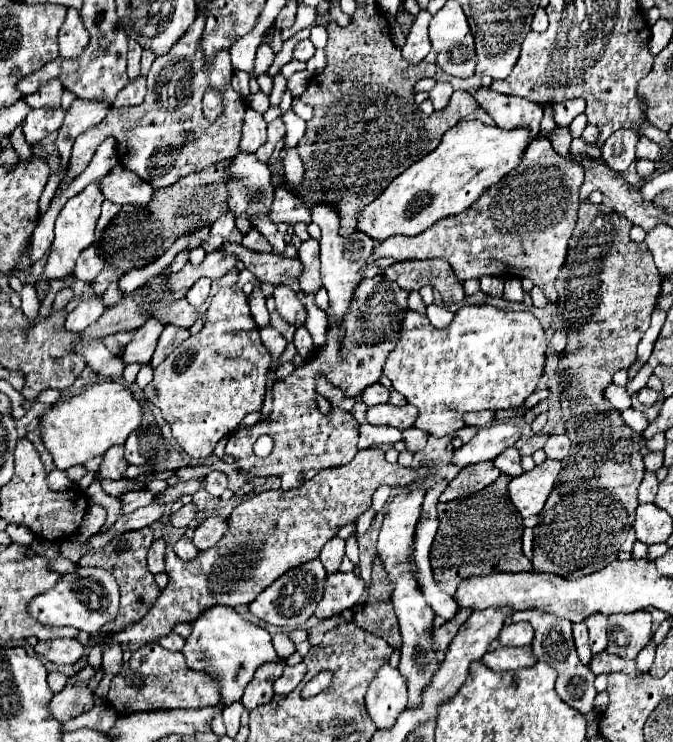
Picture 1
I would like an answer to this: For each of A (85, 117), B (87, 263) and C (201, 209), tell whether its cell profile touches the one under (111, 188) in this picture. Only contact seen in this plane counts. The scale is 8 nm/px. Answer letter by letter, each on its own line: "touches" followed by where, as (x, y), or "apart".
A: apart
B: apart
C: touches (141, 205)

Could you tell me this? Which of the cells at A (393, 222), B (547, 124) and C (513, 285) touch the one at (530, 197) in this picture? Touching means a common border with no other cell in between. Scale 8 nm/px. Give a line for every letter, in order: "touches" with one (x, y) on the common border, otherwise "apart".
A: touches (466, 208)
B: touches (544, 137)
C: touches (513, 276)

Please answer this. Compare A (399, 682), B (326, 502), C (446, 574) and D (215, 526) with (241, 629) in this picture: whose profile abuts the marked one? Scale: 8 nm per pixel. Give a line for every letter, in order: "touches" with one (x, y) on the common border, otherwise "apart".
A: apart
B: touches (211, 606)
C: apart
D: apart

